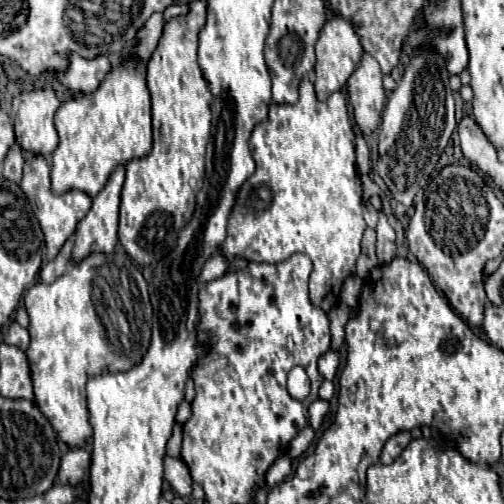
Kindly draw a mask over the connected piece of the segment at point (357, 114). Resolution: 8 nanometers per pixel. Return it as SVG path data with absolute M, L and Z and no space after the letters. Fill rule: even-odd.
M362 53L356 71L348 79L348 101L362 135L372 135L380 123L386 93L382 87L382 71L372 55Z

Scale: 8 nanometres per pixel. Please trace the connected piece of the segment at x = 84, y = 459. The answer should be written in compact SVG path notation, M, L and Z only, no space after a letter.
M70 449L62 457L60 471L58 471L58 483L78 485L88 471L88 463L90 463L90 455L84 449Z

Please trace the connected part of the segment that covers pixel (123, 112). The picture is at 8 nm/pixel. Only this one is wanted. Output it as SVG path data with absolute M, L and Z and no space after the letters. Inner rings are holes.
M136 59L114 61L112 71L92 95L70 97L56 111L54 125L60 135L60 145L52 155L52 193L60 195L78 189L94 197L118 165L128 163L130 159L142 159L150 153L150 121L150 93Z

